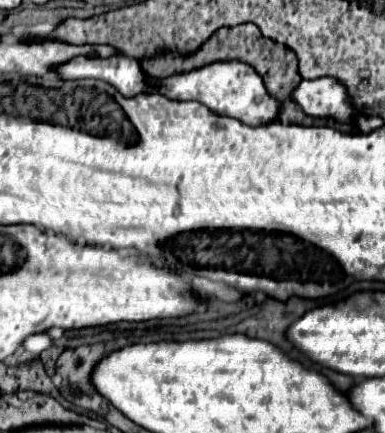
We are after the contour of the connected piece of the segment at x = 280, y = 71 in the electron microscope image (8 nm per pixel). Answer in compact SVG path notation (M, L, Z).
M253 23L219 29L217 33L211 35L211 39L207 43L203 43L203 47L197 53L193 53L189 57L177 57L175 59L175 55L169 53L169 55L163 55L161 59L143 59L141 67L149 77L163 79L163 77L169 77L169 75L175 75L175 73L181 73L181 71L193 71L193 69L205 67L205 65L209 65L209 61L235 61L235 59L237 61L247 61L263 77L265 87L269 91L275 91L275 97L279 97L283 101L283 105L285 105L283 111L281 111L281 121L283 123L295 123L295 125L315 125L317 123L315 117L305 115L301 111L301 107L297 107L289 99L289 91L293 91L301 81L299 71L297 71L297 59L295 59L293 51L287 49L285 45L281 45L281 43L265 39Z

